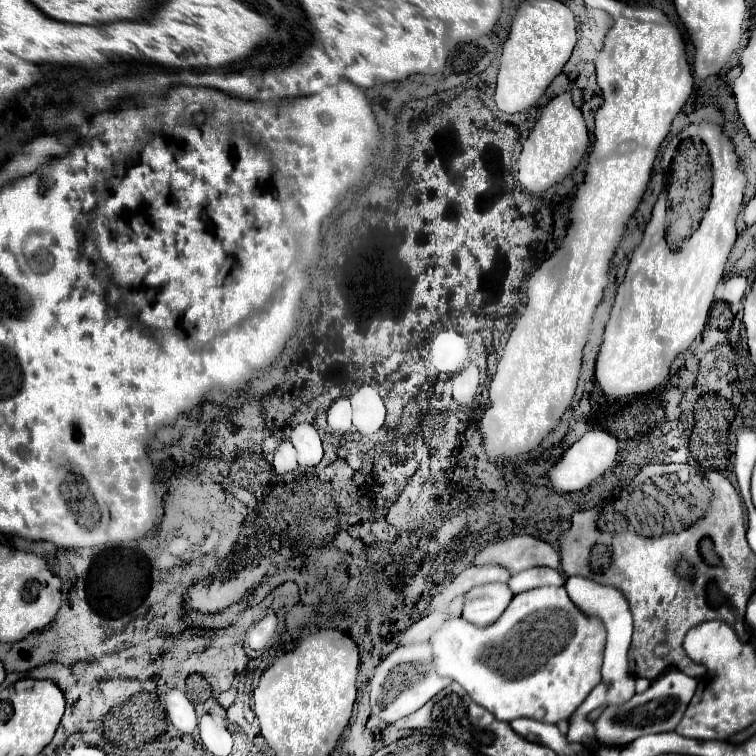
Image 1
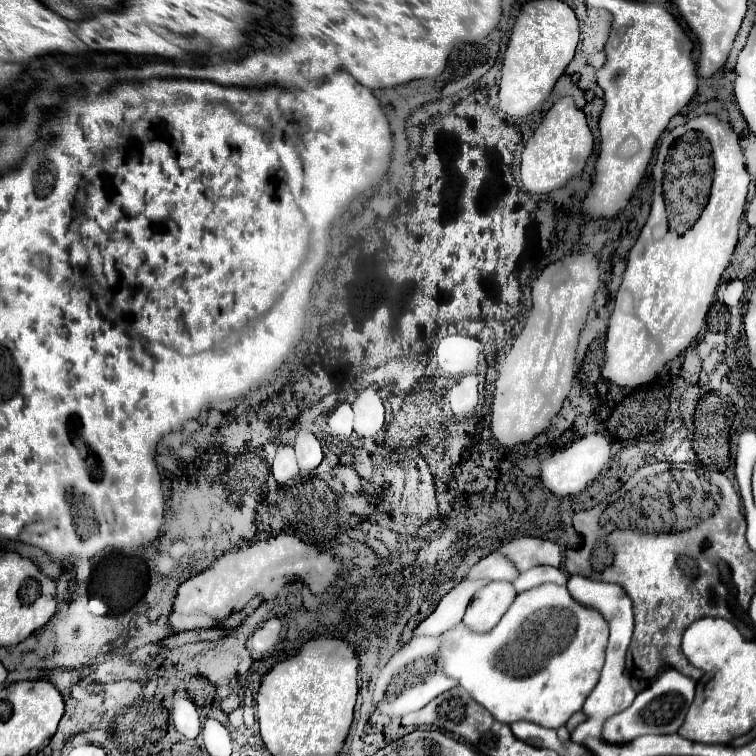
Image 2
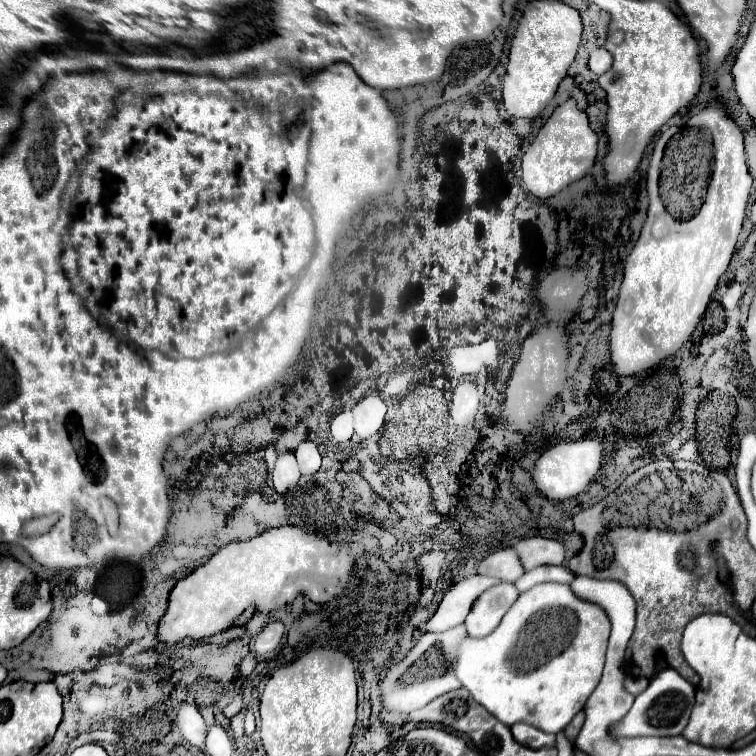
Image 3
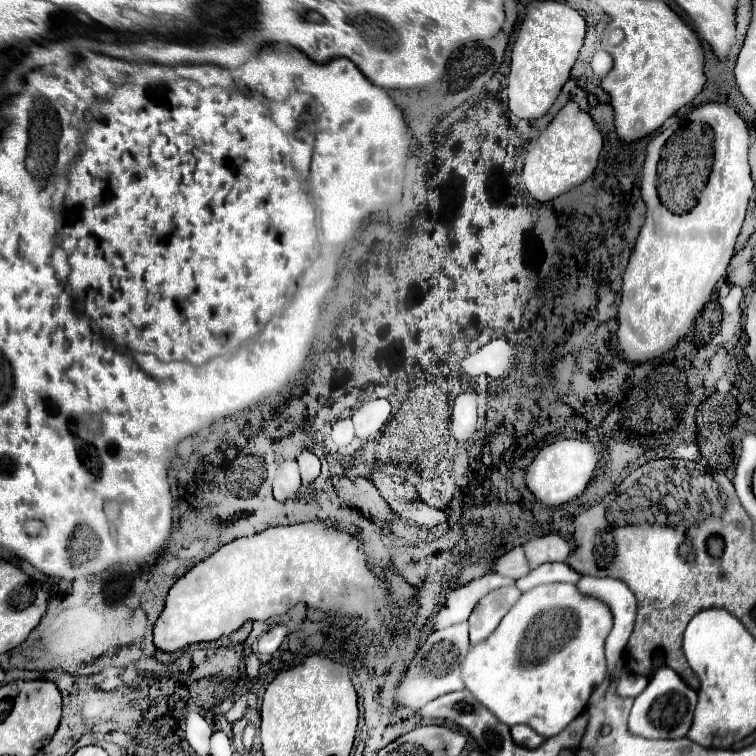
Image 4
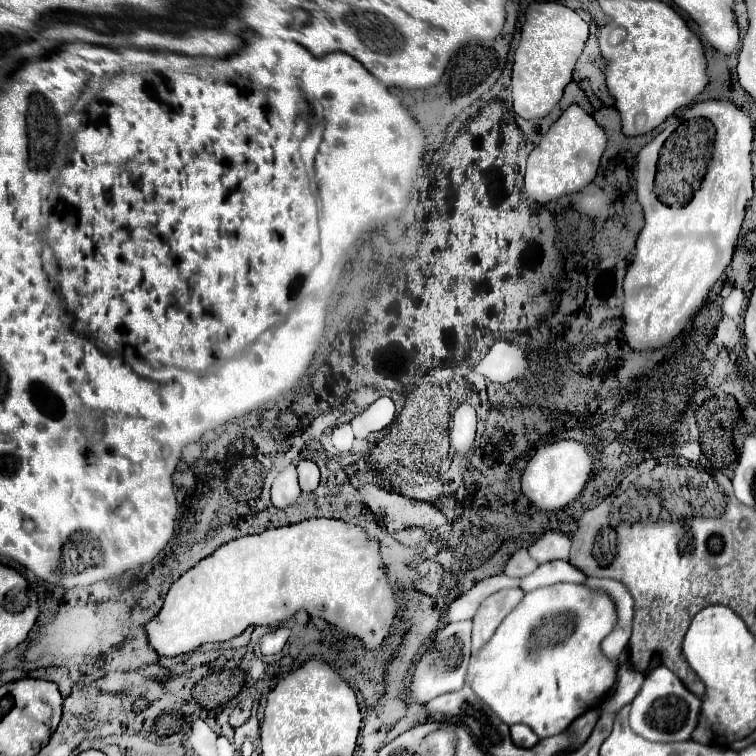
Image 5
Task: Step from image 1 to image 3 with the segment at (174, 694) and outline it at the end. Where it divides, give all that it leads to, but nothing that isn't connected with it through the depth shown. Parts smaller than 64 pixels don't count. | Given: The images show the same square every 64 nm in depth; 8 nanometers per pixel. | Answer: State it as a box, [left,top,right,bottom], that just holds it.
[178,702,208,748]

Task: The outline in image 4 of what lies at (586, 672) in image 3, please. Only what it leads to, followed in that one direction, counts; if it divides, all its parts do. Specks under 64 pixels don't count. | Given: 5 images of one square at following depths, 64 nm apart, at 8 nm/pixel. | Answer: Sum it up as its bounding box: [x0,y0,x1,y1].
[462,584,612,738]

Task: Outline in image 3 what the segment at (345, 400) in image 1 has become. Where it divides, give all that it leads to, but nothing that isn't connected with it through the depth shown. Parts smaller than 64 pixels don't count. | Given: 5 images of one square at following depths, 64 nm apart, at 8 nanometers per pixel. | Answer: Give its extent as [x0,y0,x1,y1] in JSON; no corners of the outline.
[330,409,353,443]

